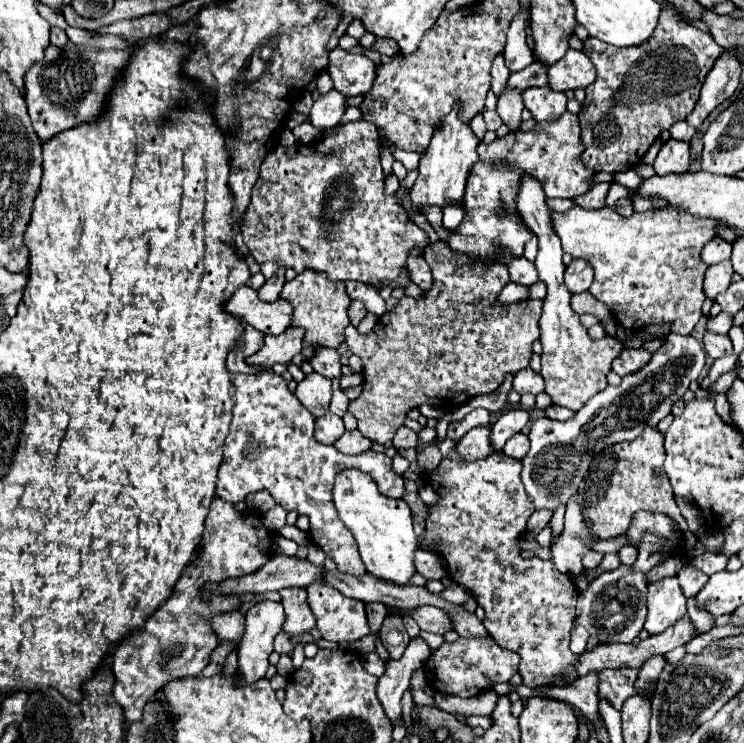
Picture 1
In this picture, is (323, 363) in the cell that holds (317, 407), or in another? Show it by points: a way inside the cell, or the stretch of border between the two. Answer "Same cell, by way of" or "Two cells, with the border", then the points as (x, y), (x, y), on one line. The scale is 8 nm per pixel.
Two cells, with the border (314, 371), (317, 372), (317, 374), (320, 374), (321, 376), (324, 376), (325, 378), (328, 378), (329, 380), (333, 381)

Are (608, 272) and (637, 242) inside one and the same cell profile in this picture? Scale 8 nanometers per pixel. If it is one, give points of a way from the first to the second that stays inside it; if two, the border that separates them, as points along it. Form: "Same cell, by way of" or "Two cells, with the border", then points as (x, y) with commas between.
Same cell, by way of (619, 257)

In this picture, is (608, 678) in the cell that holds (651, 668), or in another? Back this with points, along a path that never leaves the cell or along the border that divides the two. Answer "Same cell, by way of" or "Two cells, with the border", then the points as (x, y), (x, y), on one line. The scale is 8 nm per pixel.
Two cells, with the border (640, 669), (637, 681), (637, 685), (639, 688), (648, 687), (651, 683), (657, 681)

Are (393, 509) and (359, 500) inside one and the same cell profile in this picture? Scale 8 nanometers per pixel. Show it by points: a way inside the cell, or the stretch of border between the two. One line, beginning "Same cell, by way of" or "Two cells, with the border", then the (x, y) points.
Same cell, by way of (391, 511)

